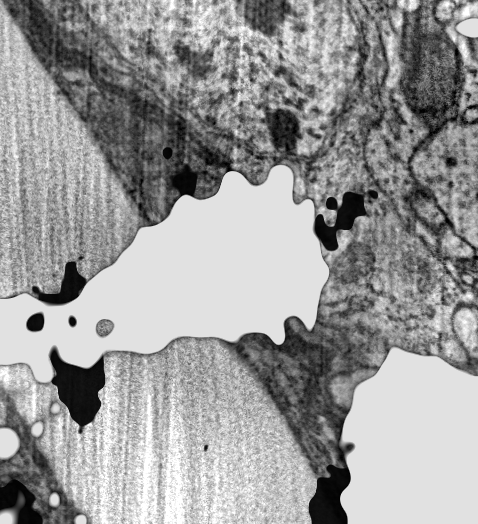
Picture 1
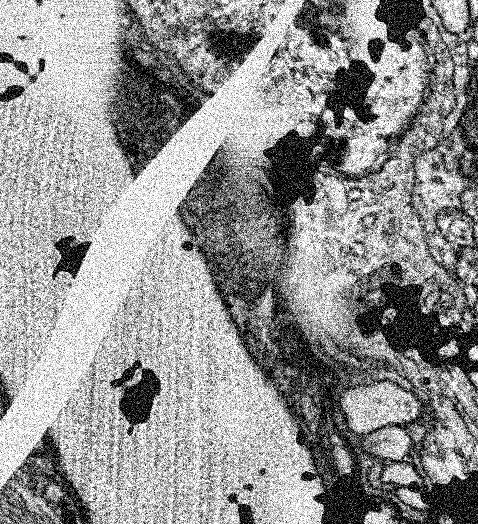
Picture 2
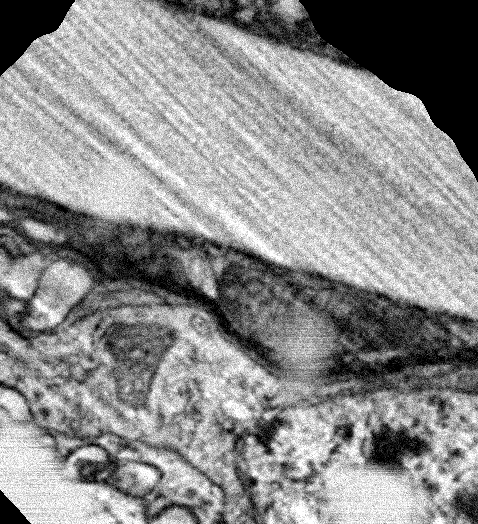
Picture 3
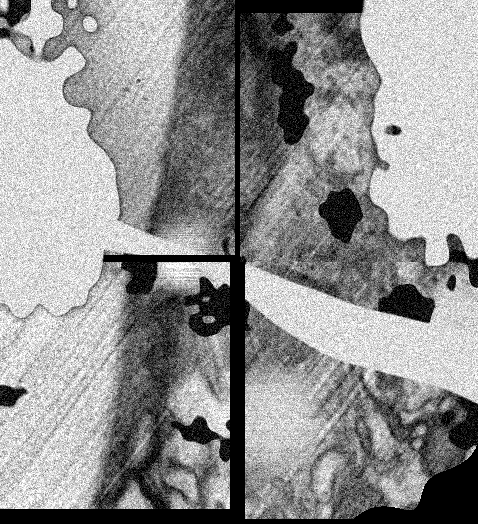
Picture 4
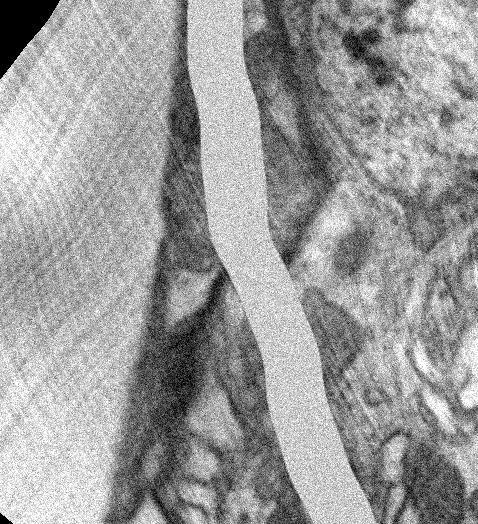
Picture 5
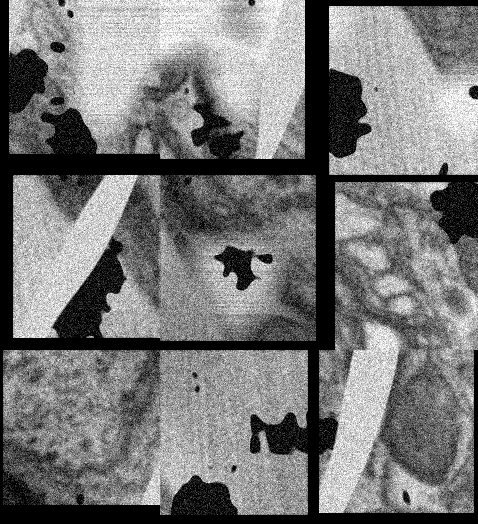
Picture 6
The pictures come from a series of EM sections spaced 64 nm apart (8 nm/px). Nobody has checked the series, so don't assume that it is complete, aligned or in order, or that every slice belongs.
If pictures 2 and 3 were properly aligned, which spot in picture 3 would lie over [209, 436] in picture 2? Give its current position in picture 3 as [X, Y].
[152, 152]

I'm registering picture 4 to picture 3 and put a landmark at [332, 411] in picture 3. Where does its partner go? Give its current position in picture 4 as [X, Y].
[314, 108]

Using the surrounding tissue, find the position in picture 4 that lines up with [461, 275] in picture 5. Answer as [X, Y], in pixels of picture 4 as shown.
[413, 257]

